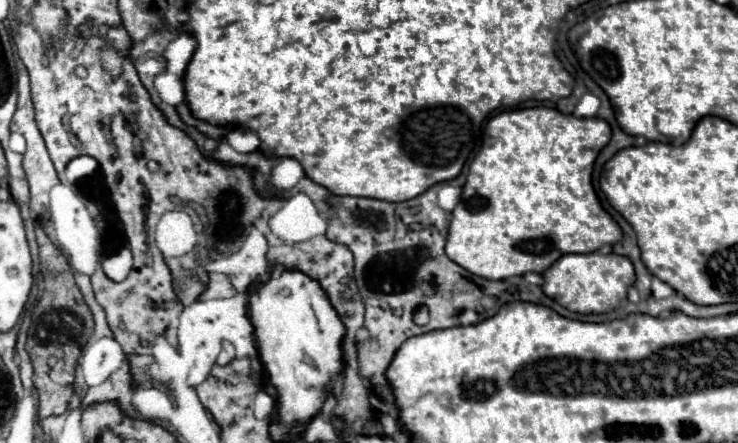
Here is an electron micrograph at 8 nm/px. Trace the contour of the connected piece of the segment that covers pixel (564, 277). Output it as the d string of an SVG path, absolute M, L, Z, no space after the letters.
M616 253L566 255L560 257L548 271L544 271L542 291L570 311L606 313L616 309L622 301L628 299L628 287L632 287L634 281L636 281L634 265L624 255L616 255Z

